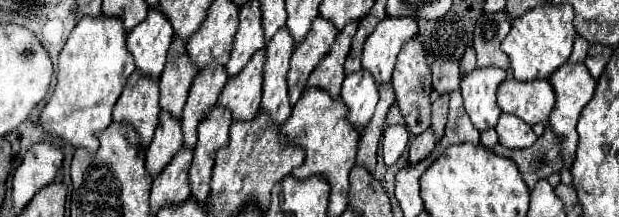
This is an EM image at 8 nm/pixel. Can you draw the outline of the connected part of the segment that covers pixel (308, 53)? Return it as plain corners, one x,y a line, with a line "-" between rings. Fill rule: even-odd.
317,16
315,24
311,26
311,34
307,34
307,40
303,40
303,44
295,46
295,52
291,56
289,76
287,76
291,104
295,104
299,100
299,96
303,94
309,74
321,62
321,58
327,54
335,36
337,36
335,28
331,28
331,24
327,24
327,20
323,20
323,16

